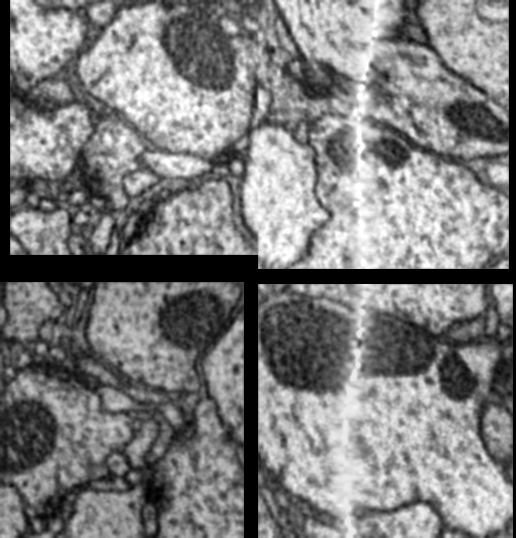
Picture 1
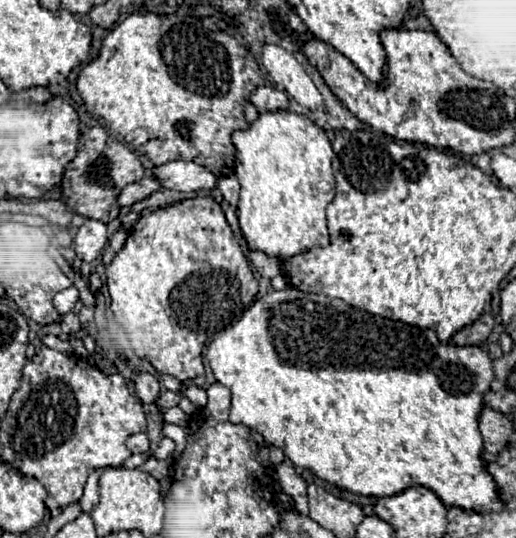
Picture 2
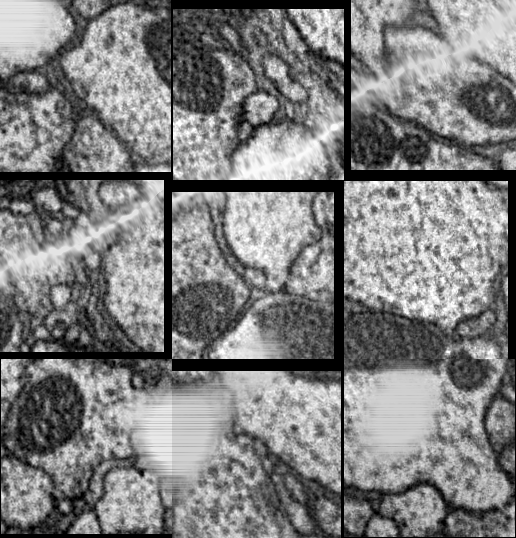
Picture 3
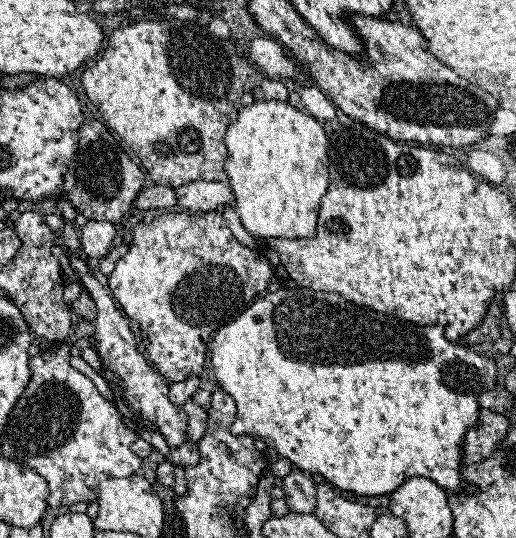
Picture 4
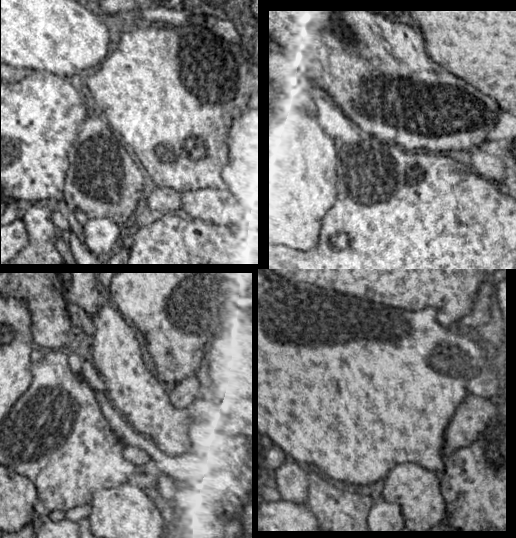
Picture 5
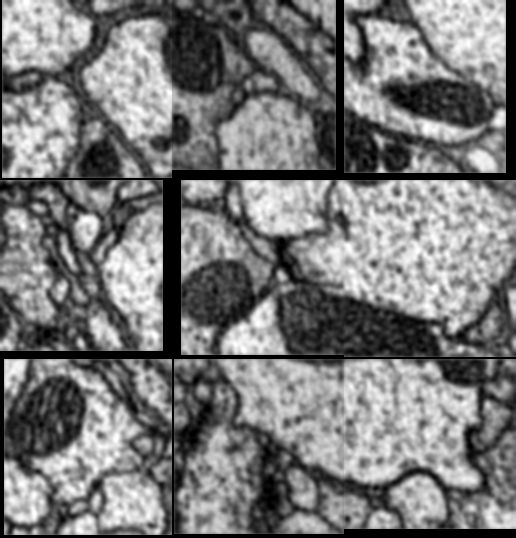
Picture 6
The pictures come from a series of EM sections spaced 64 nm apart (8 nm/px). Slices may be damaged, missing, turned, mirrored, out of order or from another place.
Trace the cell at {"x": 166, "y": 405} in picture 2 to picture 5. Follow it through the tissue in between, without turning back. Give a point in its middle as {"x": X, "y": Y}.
{"x": 185, "y": 395}

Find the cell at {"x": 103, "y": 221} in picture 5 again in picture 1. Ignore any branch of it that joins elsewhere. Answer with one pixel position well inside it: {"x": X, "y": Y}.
{"x": 101, "y": 237}

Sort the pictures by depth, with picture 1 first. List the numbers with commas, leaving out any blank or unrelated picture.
1, 3, 2, 6, 4, 5

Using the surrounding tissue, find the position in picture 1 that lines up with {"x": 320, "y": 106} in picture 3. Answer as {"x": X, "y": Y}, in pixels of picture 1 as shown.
{"x": 311, "y": 98}

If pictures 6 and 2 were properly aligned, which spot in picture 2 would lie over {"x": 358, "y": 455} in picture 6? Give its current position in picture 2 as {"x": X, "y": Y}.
{"x": 352, "y": 463}

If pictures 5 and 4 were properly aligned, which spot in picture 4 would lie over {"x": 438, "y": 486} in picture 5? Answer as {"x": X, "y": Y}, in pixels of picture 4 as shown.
{"x": 448, "y": 500}

